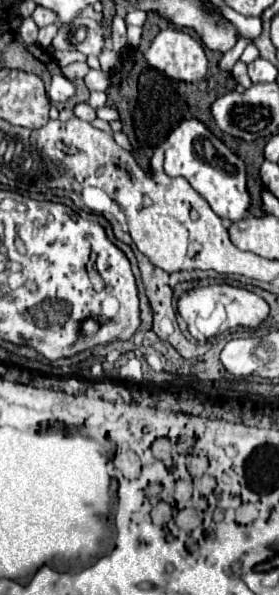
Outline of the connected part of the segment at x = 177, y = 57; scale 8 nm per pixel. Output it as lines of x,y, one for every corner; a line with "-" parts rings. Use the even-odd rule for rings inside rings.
161,31
145,53
145,61
177,81
201,81
207,73
203,45
185,31

